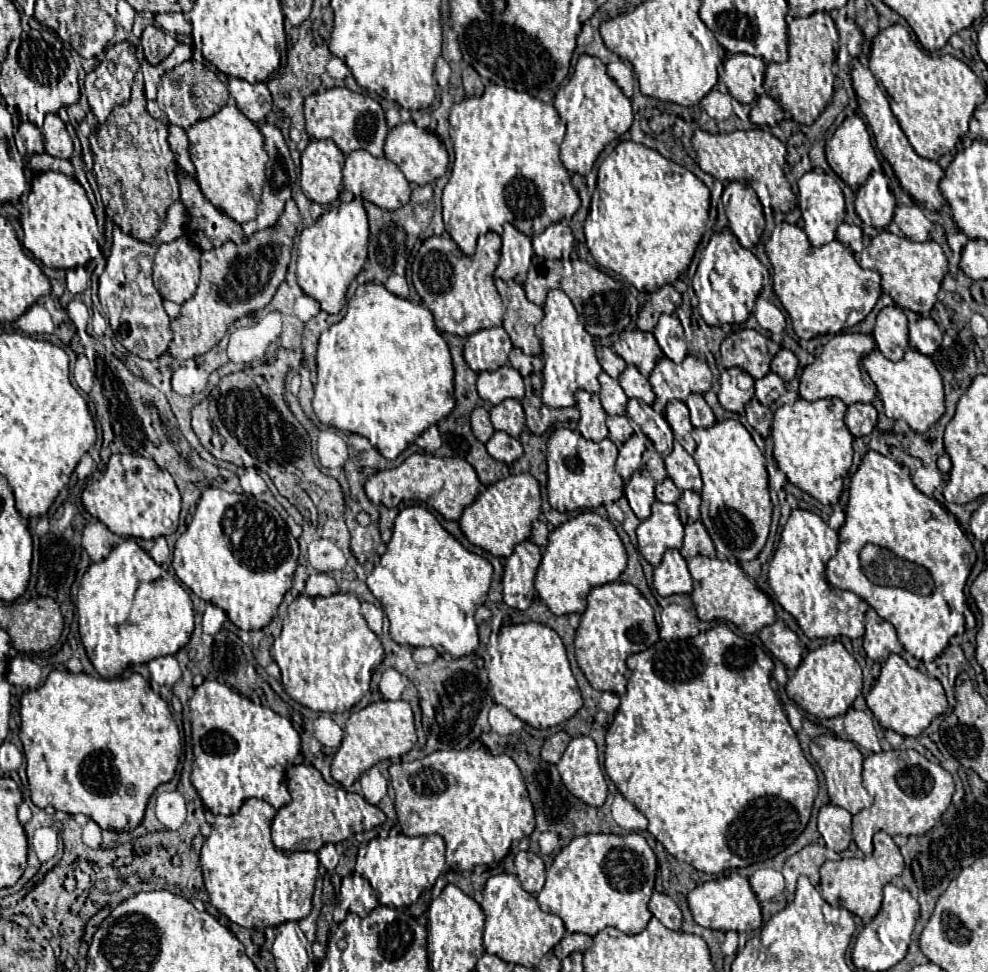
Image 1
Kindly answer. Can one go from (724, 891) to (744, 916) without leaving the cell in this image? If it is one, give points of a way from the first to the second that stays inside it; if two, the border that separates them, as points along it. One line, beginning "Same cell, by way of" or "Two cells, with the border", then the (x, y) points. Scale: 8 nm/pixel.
Same cell, by way of (728, 908)

